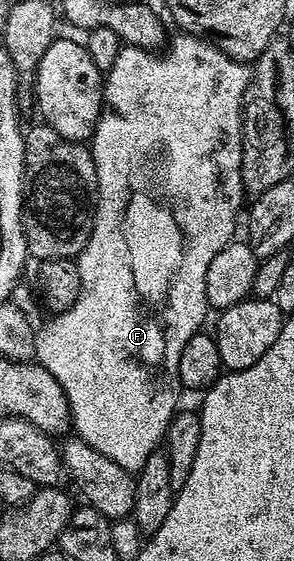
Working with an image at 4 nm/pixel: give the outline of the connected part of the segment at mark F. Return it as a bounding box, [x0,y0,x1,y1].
[35,32,251,472]

